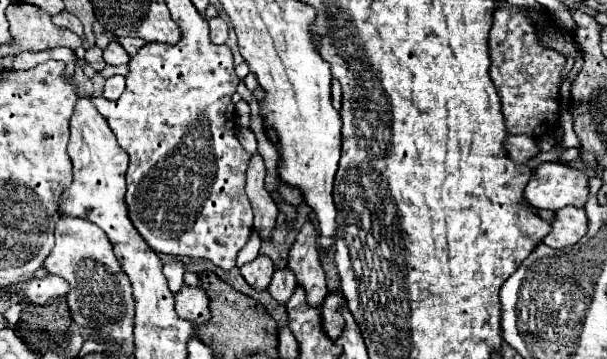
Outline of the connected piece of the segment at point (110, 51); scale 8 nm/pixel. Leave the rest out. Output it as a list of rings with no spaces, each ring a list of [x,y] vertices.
[[[111,41],[105,47],[103,59],[105,59],[107,65],[123,65],[123,63],[129,63],[129,55],[123,51],[123,47],[117,41]]]

